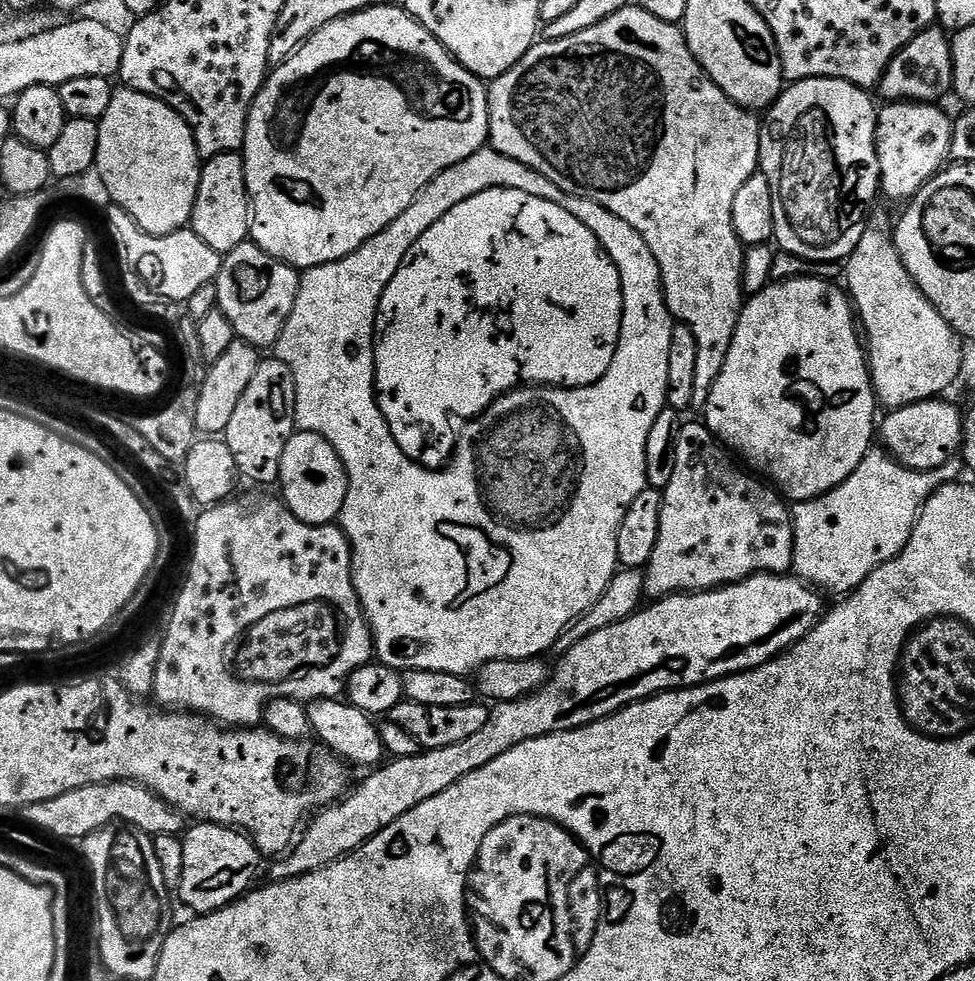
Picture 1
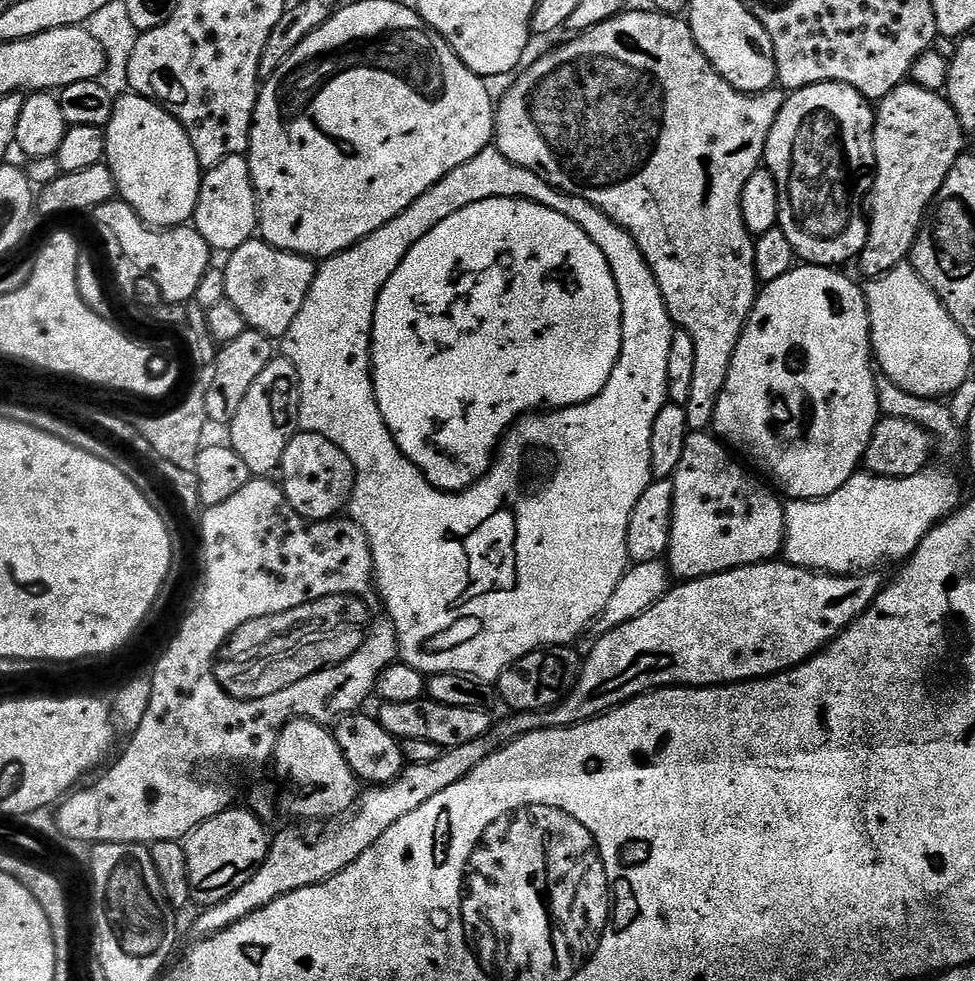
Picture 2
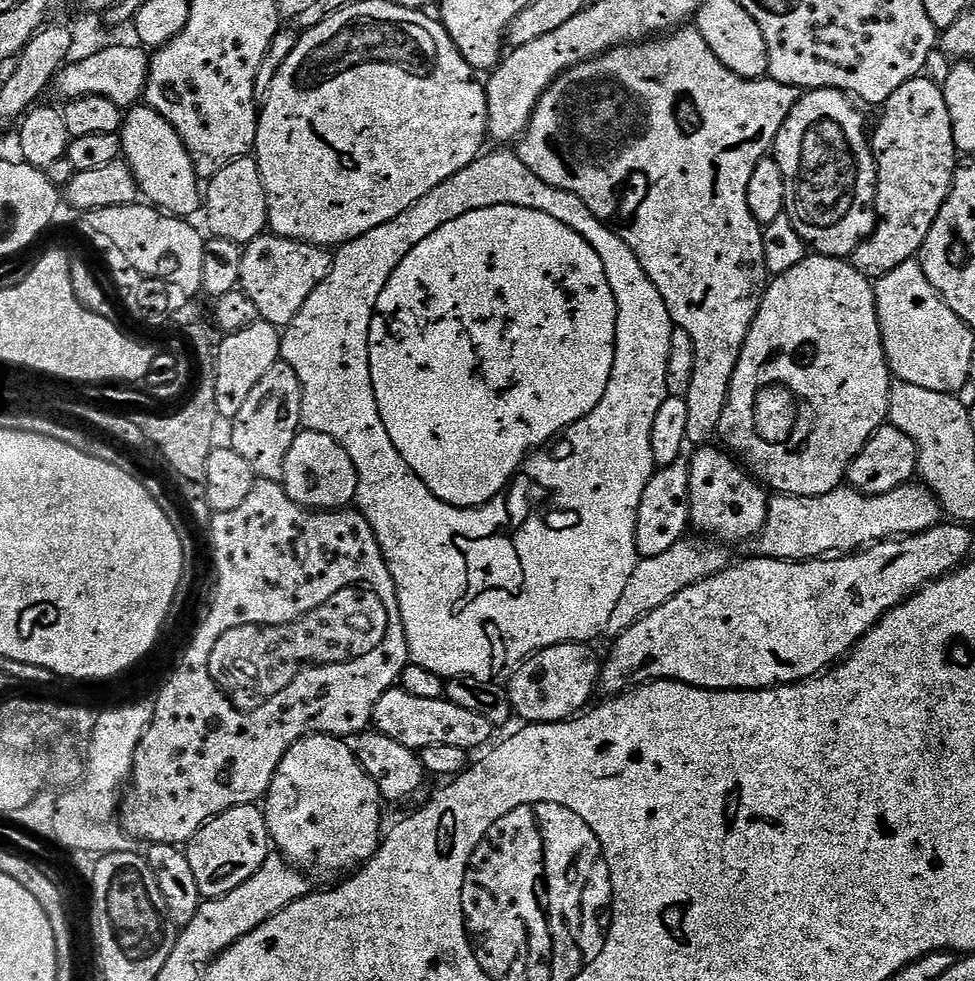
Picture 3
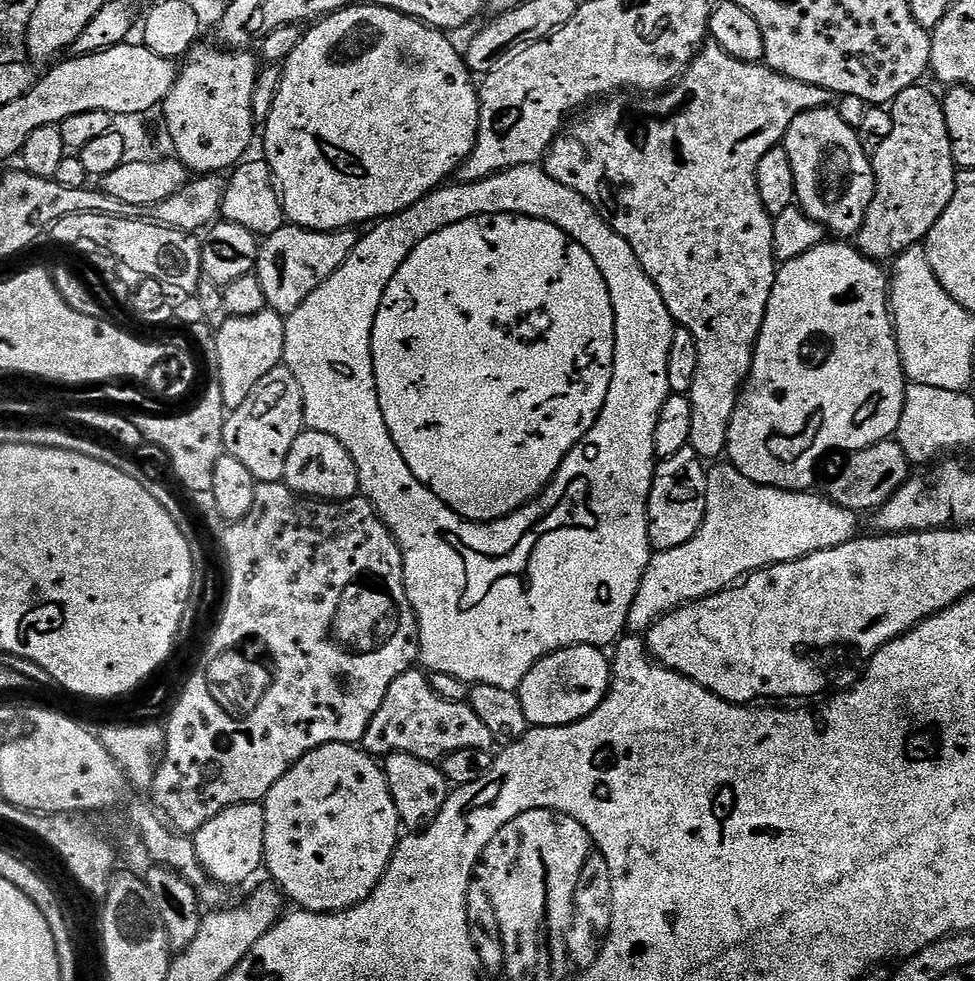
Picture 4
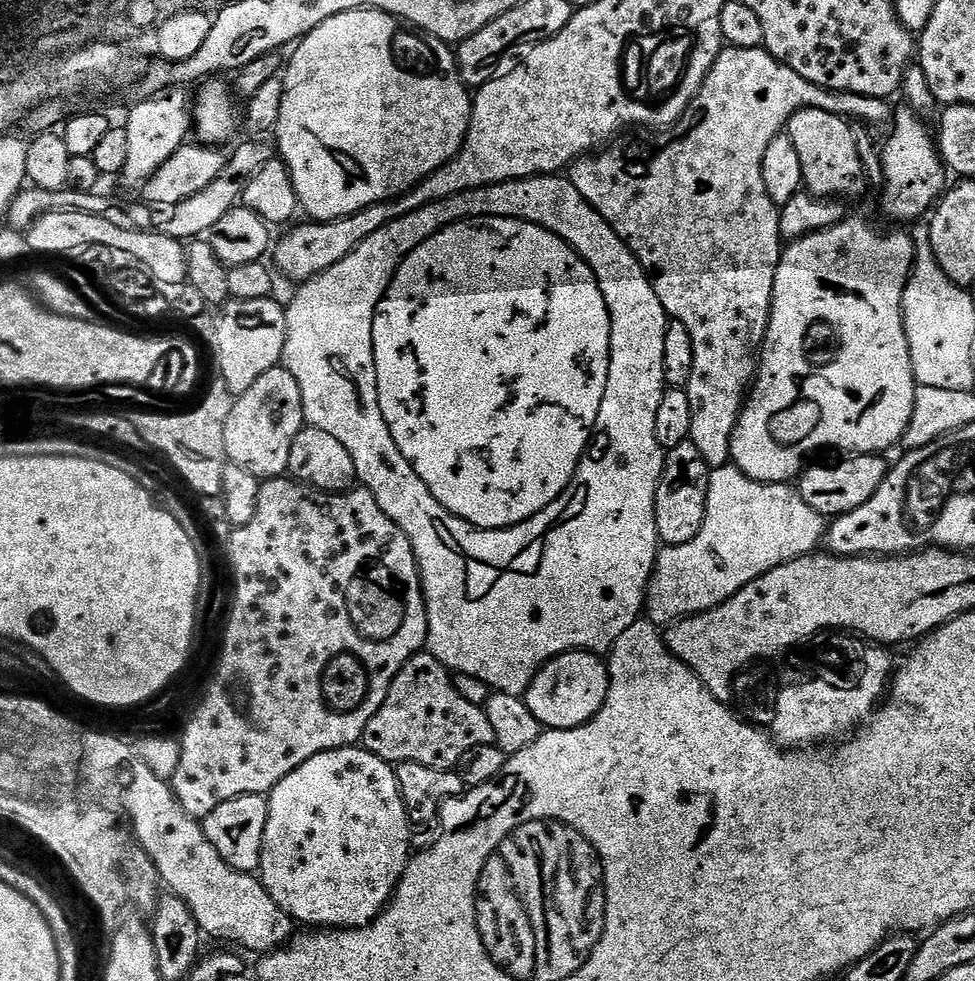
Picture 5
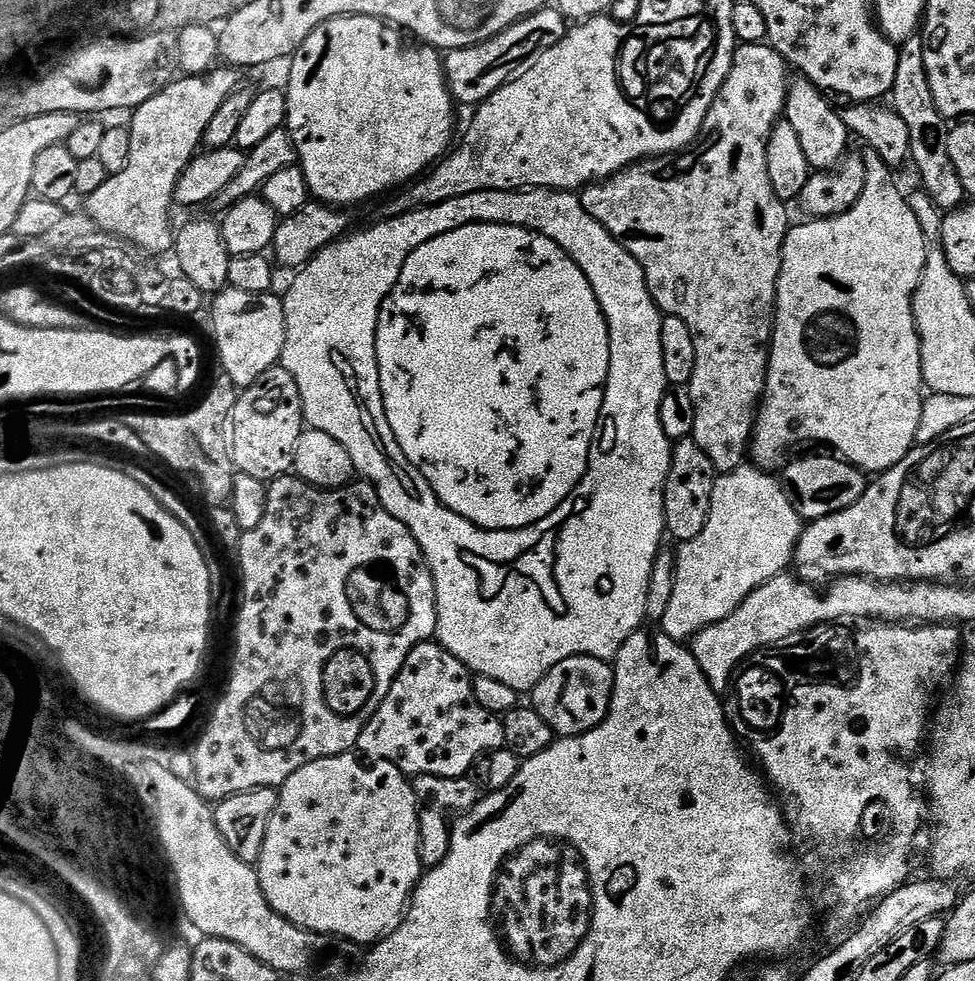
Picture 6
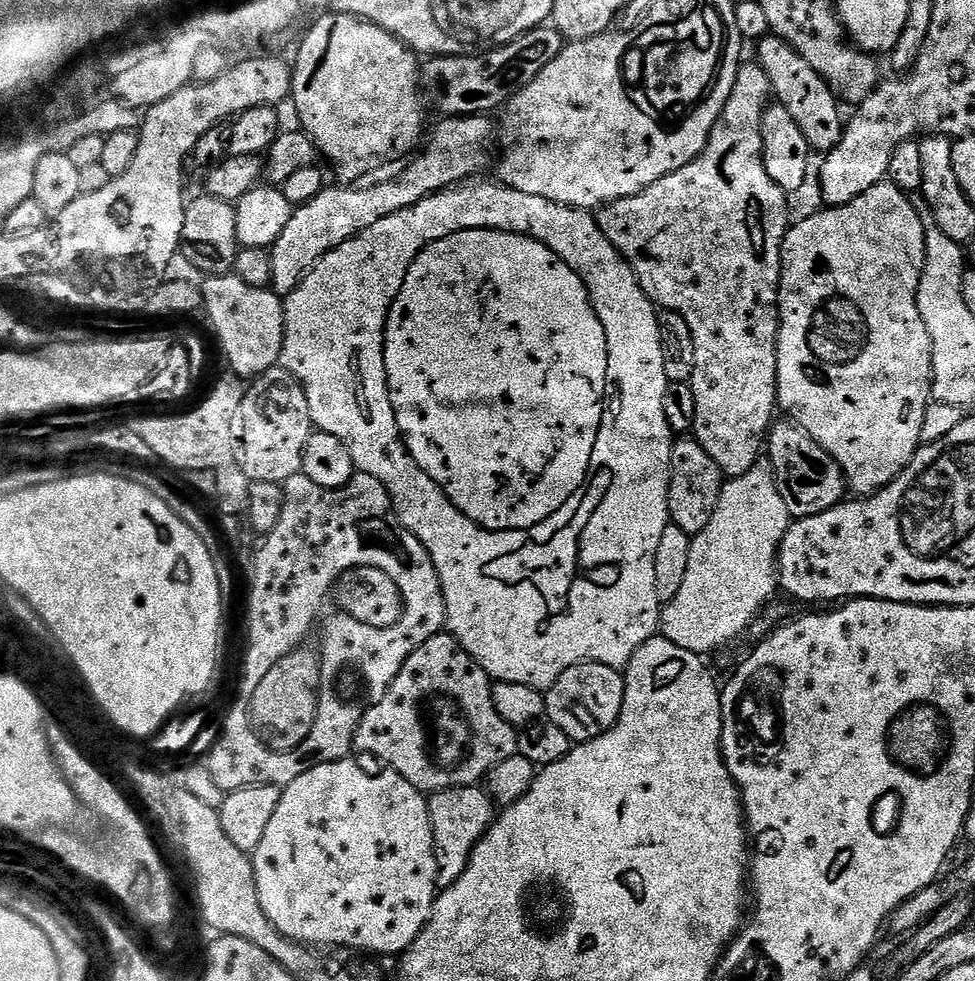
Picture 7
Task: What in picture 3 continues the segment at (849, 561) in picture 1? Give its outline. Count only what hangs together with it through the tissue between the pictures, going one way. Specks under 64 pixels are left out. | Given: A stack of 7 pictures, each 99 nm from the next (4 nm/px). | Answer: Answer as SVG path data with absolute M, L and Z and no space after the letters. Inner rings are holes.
M916 482L902 484L890 490L890 494L877 496L863 496L851 486L841 486L821 496L776 494L768 501L768 517L758 537L758 552L775 560L828 558L881 540L925 532L941 520L940 501Z

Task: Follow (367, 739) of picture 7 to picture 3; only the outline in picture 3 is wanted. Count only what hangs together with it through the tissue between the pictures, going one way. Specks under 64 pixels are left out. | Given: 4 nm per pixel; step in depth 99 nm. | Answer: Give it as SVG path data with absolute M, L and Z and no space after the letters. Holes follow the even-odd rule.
M393 686L382 698L378 698L378 706L374 706L371 727L386 738L394 738L394 742L402 742L410 751L420 753L426 746L462 746L469 750L483 749L494 732L494 726L482 718L482 714L474 714L474 710L462 710L462 706L452 704L446 698L418 698L418 694L410 694L404 688Z

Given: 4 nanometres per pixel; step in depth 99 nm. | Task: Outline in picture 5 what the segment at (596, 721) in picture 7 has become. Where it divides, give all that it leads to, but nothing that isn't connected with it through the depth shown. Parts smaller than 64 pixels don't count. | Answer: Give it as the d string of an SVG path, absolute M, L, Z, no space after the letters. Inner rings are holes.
M592 650L563 652L541 666L522 699L526 706L530 706L530 714L534 714L545 729L577 728L589 724L594 714L602 710L608 693L608 665L596 656L599 655Z

